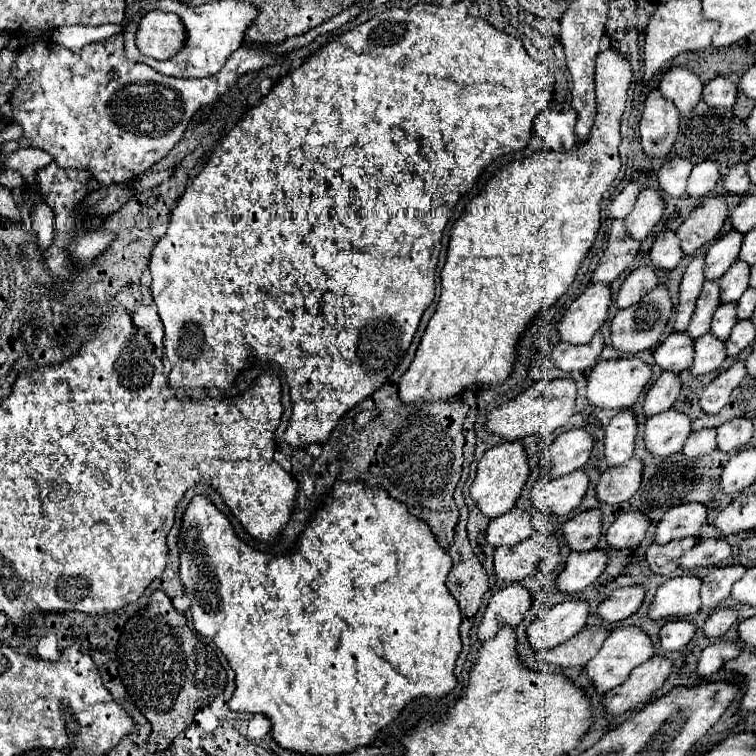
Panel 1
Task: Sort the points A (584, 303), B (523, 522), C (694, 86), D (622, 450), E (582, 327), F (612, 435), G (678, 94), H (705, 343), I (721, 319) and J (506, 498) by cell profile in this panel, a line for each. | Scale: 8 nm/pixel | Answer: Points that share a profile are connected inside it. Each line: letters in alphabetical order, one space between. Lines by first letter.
A E
B
C G
D F
H
I
J

